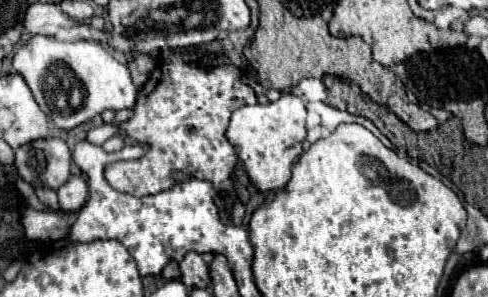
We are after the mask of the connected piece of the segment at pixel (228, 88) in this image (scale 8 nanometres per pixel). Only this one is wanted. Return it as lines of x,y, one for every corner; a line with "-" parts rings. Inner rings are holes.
169,53
157,61
157,69
149,75
149,81
141,87
135,105
135,115
121,123
121,129
137,141
149,145
147,155
137,161
117,161
105,167
107,183
119,191
135,197
151,195
170,189
175,185
173,171
189,171
197,179
211,181
219,191
227,191
229,199
225,205
233,205
233,181
231,173
237,165
237,153
225,137
225,129
233,111
243,105
255,105
255,91
241,81
239,69
227,57
205,57
215,59
219,67
215,71
203,71
199,55

